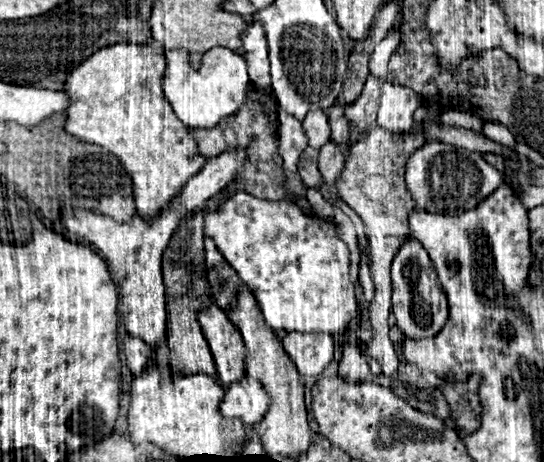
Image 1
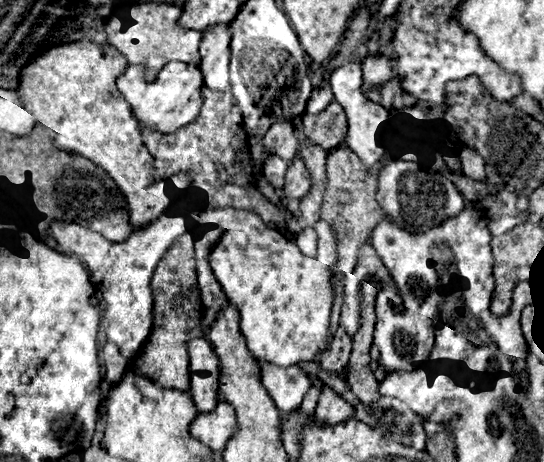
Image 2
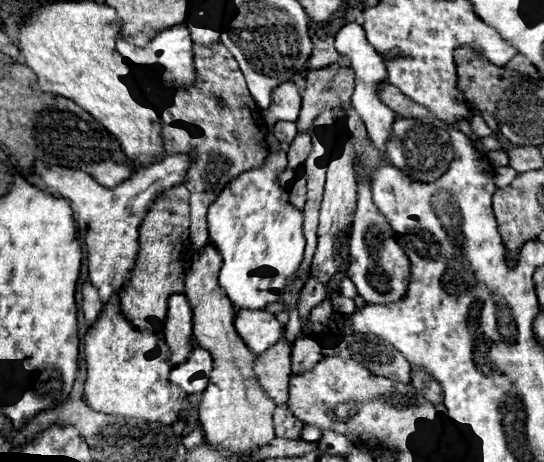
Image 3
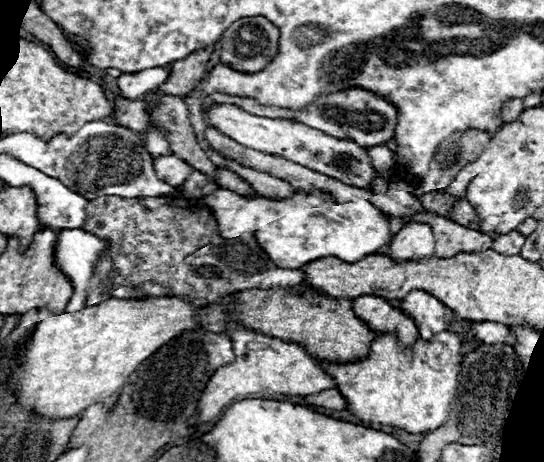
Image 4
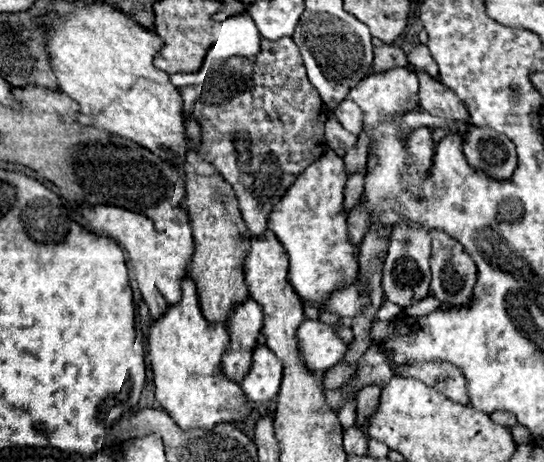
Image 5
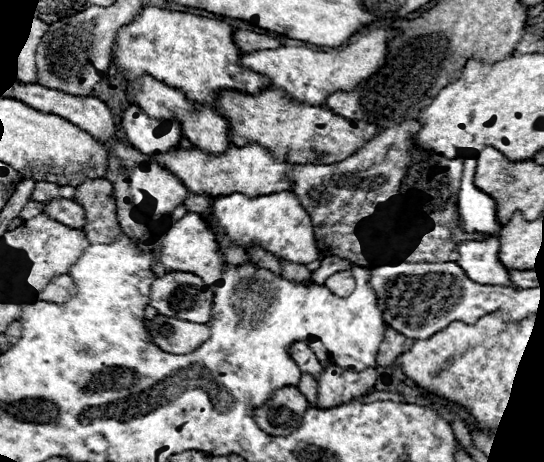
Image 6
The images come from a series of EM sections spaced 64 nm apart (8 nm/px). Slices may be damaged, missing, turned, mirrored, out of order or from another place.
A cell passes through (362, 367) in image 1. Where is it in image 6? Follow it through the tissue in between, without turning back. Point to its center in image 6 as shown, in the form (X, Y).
(69, 212)

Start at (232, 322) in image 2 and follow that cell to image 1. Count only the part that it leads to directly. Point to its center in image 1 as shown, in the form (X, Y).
(285, 430)

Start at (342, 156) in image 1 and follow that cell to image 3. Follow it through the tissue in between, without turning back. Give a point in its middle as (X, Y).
(301, 148)

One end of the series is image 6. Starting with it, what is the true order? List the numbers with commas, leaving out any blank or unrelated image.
6, 5, 4, 3, 2, 1

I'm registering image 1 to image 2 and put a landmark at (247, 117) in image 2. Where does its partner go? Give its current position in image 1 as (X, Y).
(283, 105)

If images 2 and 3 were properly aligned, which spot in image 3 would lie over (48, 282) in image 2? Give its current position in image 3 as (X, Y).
(33, 226)

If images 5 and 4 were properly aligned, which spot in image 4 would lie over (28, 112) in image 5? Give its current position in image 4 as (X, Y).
(82, 458)

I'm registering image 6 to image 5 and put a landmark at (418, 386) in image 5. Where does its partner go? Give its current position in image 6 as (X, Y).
(69, 265)

